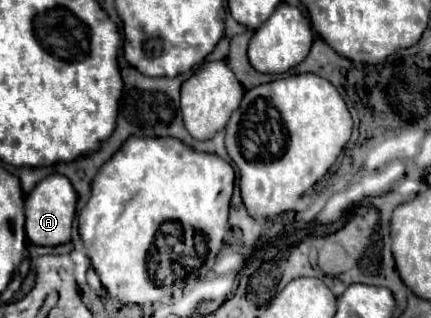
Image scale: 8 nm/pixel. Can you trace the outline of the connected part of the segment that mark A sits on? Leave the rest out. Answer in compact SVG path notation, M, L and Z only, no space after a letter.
M51 174L43 178L25 200L25 216L27 216L25 232L29 240L37 246L59 246L59 244L69 242L71 224L75 218L75 204L77 204L77 194L69 178L61 174Z

